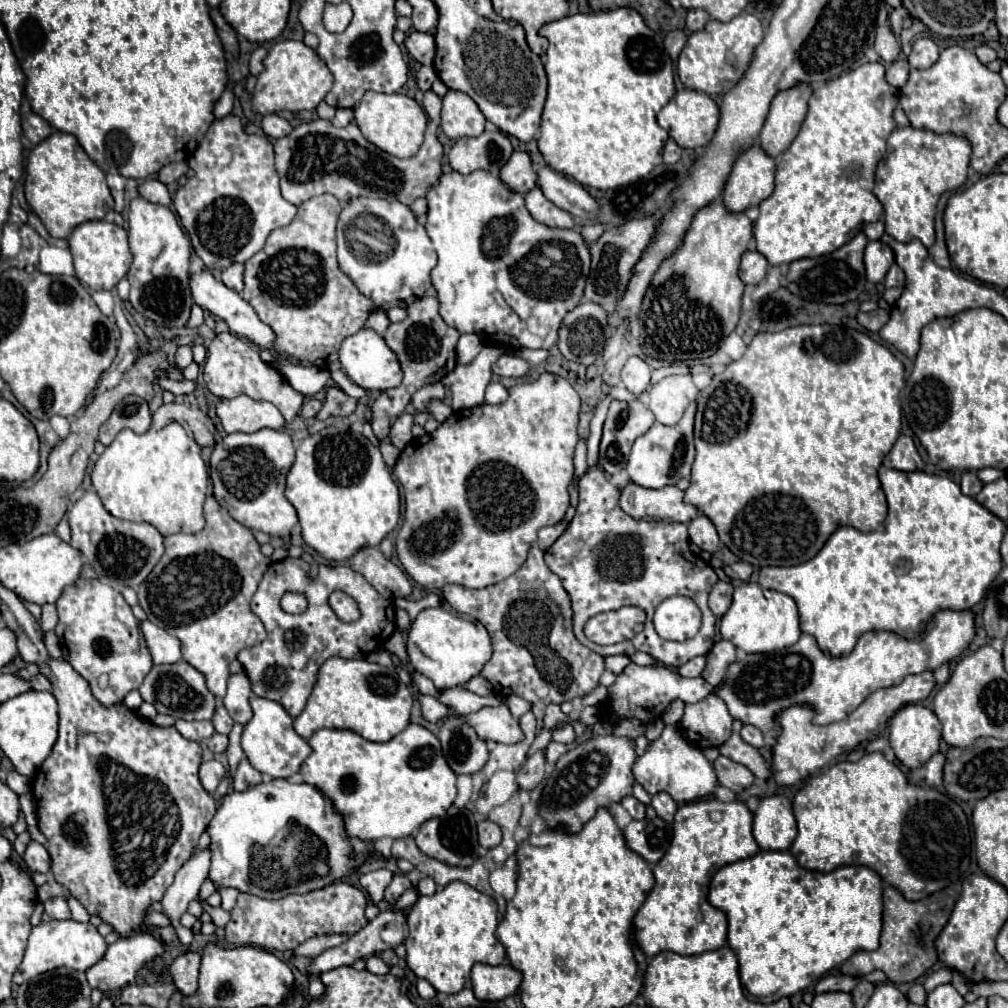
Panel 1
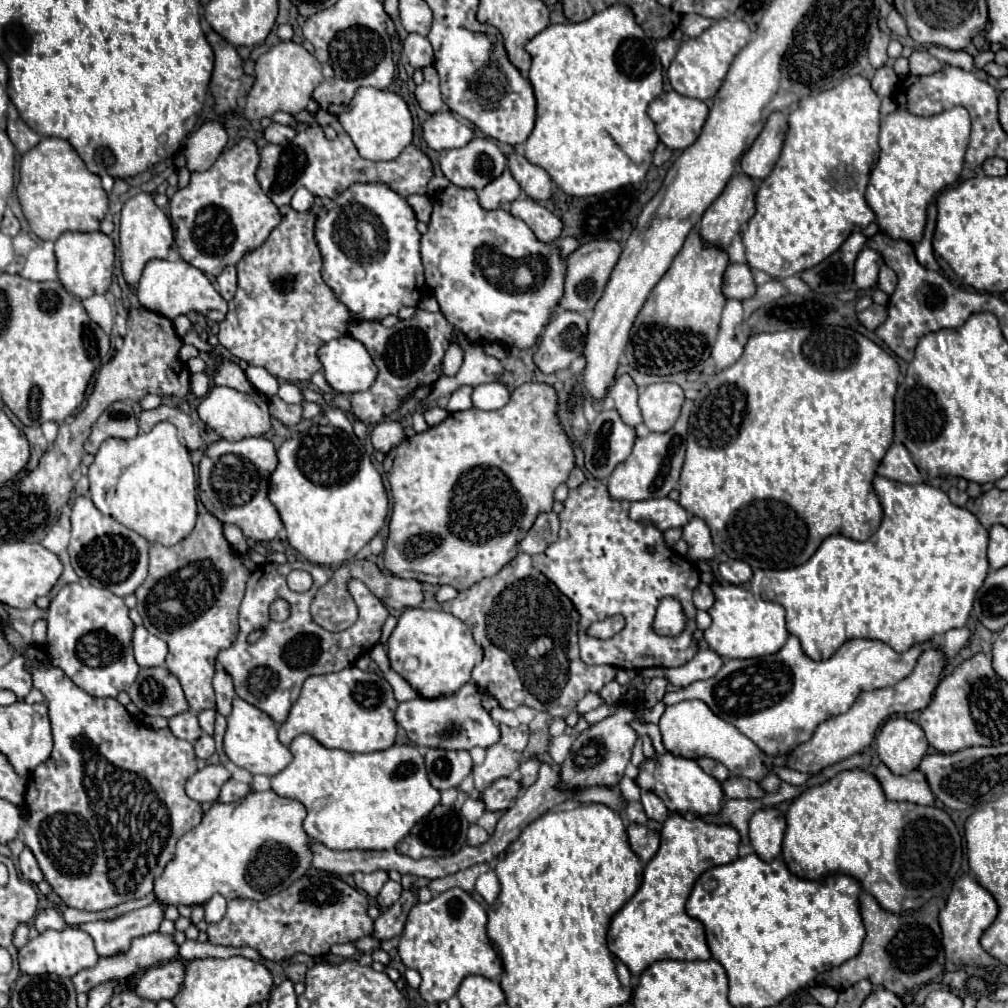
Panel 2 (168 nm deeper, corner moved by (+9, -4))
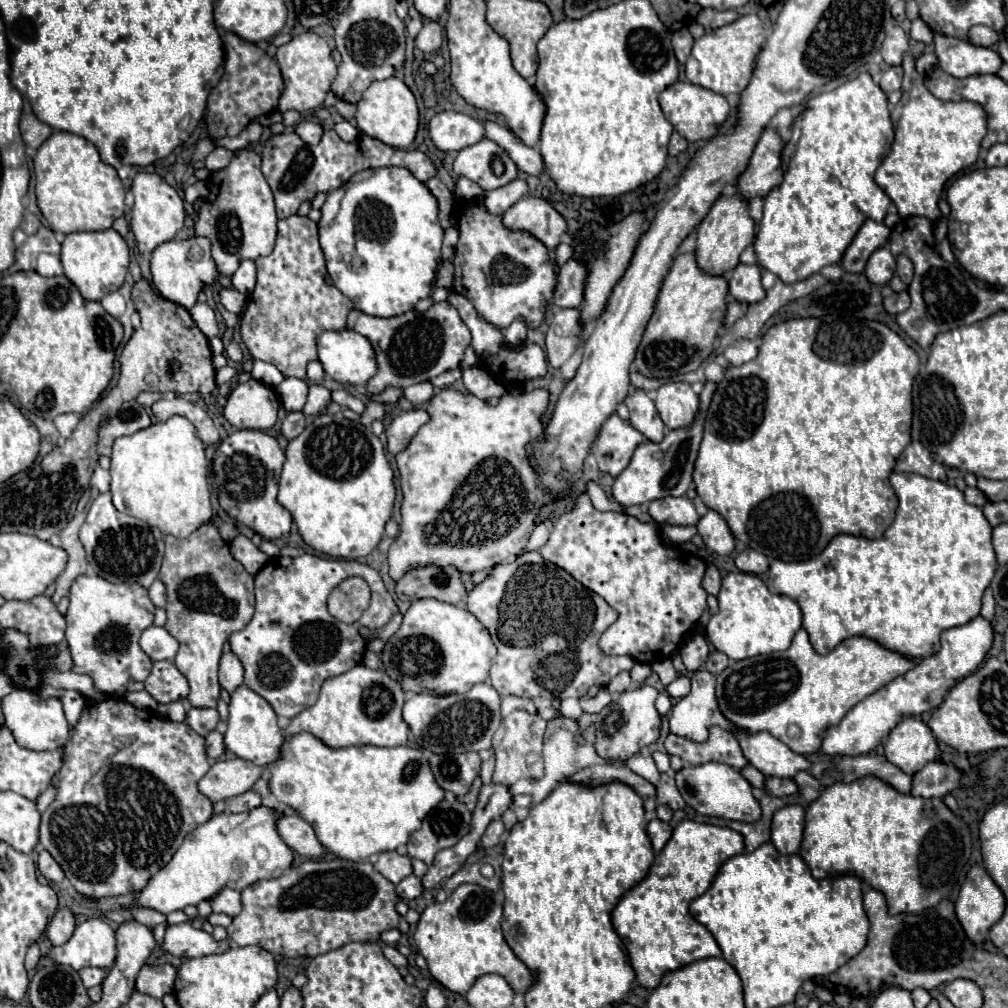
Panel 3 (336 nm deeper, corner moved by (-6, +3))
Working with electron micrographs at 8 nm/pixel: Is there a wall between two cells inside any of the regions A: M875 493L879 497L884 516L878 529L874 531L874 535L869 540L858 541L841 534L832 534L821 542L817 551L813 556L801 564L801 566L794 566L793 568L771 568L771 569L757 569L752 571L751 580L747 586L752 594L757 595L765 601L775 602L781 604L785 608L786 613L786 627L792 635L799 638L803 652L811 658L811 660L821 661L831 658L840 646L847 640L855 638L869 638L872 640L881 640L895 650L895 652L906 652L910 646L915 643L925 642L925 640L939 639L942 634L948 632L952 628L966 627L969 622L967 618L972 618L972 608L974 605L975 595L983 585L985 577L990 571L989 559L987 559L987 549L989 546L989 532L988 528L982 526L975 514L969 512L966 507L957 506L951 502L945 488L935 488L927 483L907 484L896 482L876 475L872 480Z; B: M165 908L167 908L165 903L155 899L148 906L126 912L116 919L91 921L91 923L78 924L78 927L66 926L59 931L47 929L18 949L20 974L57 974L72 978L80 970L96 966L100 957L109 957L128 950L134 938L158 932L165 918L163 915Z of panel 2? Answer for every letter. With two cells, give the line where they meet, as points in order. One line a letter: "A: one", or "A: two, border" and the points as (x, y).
A: one
B: two, border (77, 927), (82, 929), (92, 939), (95, 951), (100, 956)

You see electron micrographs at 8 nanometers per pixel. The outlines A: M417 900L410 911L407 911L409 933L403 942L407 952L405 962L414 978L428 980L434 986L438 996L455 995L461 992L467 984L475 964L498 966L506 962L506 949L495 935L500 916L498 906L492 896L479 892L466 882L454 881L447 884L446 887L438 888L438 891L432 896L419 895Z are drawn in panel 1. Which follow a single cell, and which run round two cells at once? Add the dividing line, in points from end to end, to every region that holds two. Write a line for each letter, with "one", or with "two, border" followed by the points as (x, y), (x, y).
A: one

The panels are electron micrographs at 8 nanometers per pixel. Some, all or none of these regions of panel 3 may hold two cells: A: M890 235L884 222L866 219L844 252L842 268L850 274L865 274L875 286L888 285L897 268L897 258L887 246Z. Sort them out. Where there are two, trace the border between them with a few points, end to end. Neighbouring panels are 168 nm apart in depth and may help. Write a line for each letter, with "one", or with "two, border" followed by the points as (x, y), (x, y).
A: two, border (886, 246), (878, 247), (869, 256), (863, 273)

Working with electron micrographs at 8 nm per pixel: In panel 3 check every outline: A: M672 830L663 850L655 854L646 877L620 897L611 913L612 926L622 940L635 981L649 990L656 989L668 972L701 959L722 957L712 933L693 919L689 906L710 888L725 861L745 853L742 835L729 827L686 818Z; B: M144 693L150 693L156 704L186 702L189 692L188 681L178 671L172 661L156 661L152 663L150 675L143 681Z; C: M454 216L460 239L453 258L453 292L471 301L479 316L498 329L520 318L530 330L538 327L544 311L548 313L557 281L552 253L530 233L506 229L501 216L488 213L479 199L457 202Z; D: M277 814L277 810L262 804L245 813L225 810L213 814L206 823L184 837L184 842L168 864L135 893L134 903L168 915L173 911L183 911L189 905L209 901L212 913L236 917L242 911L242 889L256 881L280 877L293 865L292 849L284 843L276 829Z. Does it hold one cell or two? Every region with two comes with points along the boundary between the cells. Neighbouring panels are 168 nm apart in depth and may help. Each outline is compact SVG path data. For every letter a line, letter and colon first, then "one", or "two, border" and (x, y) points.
A: one
B: one
C: one
D: two, border (239, 892), (229, 886), (224, 886), (208, 900)

